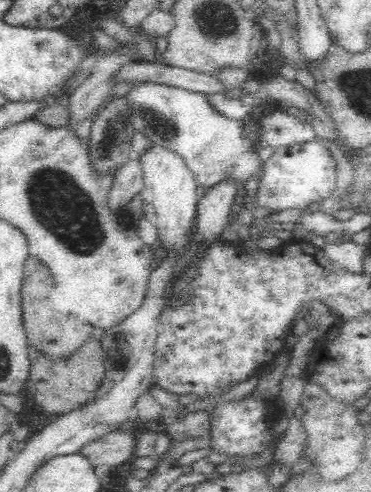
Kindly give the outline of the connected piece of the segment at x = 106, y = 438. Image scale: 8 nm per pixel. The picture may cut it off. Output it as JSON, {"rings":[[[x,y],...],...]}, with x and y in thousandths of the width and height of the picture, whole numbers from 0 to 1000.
{"rings":[[[318,872],[240,898],[213,915],[253,947],[294,945],[302,951],[348,937],[364,909],[364,884]]]}

